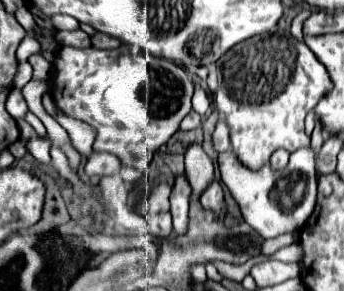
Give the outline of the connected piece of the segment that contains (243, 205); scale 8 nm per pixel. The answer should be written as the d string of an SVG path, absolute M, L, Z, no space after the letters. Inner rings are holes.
M300 148L298 152L292 152L288 166L282 170L274 170L270 164L262 166L260 170L250 170L244 164L238 164L238 156L234 156L232 150L218 154L218 168L222 182L238 202L244 220L262 238L276 238L284 232L302 228L316 208L318 174L312 148Z

